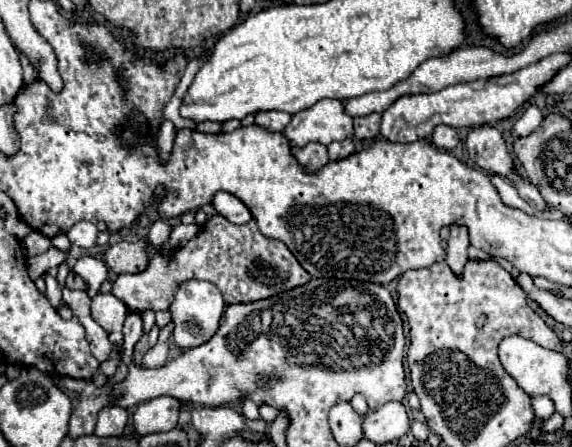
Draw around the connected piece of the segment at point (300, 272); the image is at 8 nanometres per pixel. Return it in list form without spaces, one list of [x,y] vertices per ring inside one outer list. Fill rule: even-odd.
[[[213,216],[205,222],[197,236],[193,236],[183,248],[175,252],[177,256],[163,256],[155,252],[149,266],[137,274],[121,274],[113,284],[113,294],[127,304],[129,310],[167,310],[173,302],[177,286],[195,278],[215,284],[225,304],[239,302],[257,302],[271,298],[283,292],[289,292],[297,286],[303,286],[311,280],[307,270],[297,262],[291,250],[275,238],[267,238],[259,232],[255,220],[237,226],[227,222],[223,216]]]

